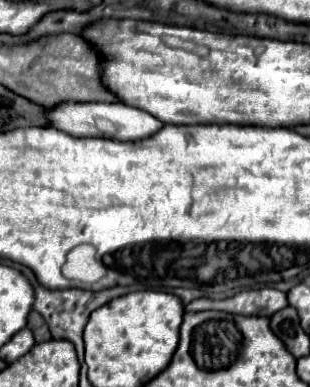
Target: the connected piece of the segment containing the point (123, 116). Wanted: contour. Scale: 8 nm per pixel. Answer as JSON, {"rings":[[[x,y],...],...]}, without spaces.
{"rings":[[[93,102],[93,104],[59,104],[57,108],[47,112],[47,118],[57,130],[63,130],[71,136],[97,136],[97,138],[115,138],[115,140],[143,140],[145,136],[153,136],[153,132],[159,132],[163,122],[159,122],[155,116],[147,114],[145,110],[127,106],[123,102],[119,104],[105,104],[105,102]]]}

